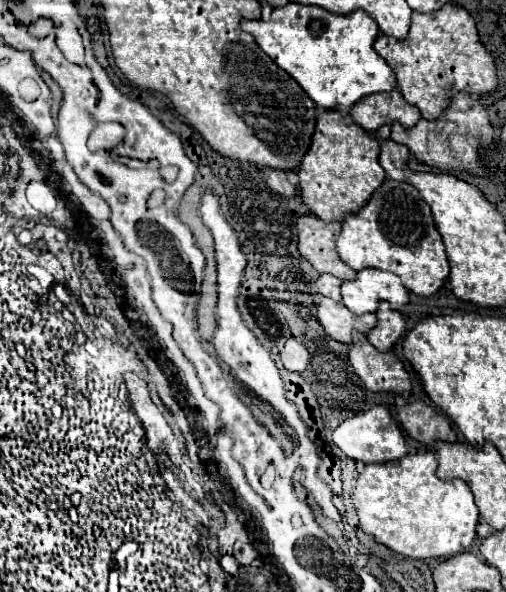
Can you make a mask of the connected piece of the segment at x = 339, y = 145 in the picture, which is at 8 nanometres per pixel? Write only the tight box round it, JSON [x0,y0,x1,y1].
[298,110,386,222]

